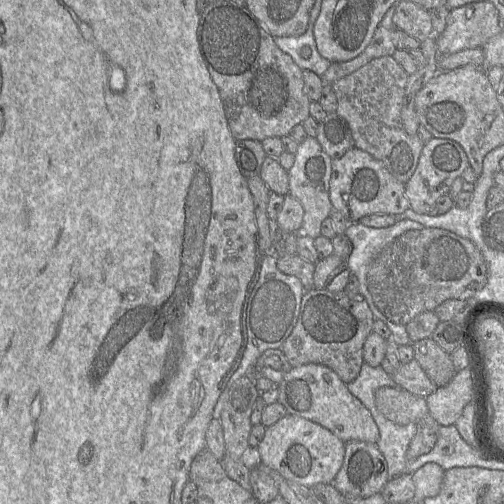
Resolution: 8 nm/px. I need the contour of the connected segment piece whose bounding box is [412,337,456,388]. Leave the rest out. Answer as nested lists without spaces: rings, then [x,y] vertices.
[[[431,337],[412,343],[414,360],[438,387],[446,386],[455,375],[451,354],[445,352]]]

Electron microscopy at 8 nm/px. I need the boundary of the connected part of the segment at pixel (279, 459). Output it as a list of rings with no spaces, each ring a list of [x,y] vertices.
[[[291,414],[266,428],[257,449],[259,462],[308,488],[319,483],[333,484],[345,456],[345,443],[330,430]]]

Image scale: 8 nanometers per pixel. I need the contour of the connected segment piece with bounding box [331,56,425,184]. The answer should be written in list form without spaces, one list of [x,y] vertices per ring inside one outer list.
[[[383,56],[331,84],[337,98],[335,113],[347,121],[354,147],[380,161],[404,184],[414,173],[425,144],[417,134],[409,135],[403,127],[401,109],[408,76],[392,56]]]

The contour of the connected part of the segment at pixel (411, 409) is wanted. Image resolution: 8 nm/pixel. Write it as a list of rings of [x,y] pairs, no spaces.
[[[381,387],[375,393],[375,404],[381,414],[398,425],[417,423],[429,414],[426,399],[395,387]]]

